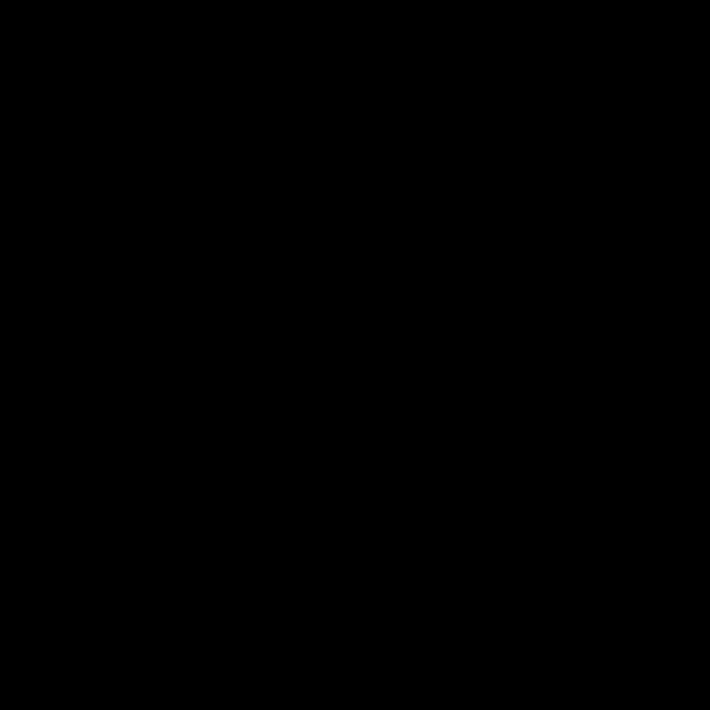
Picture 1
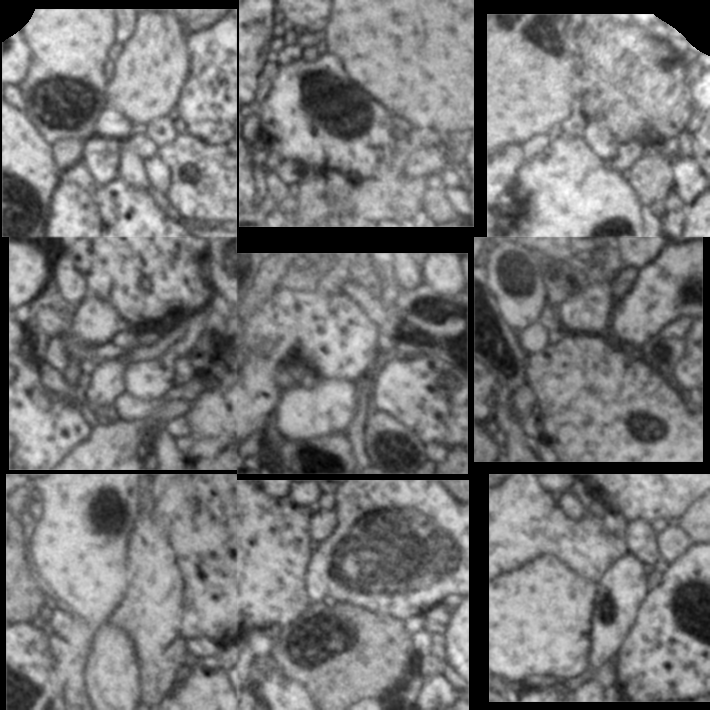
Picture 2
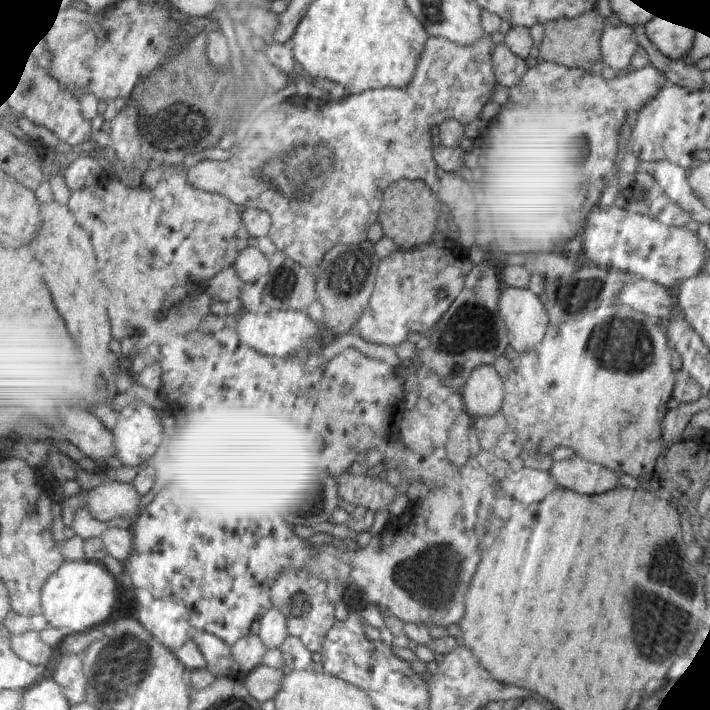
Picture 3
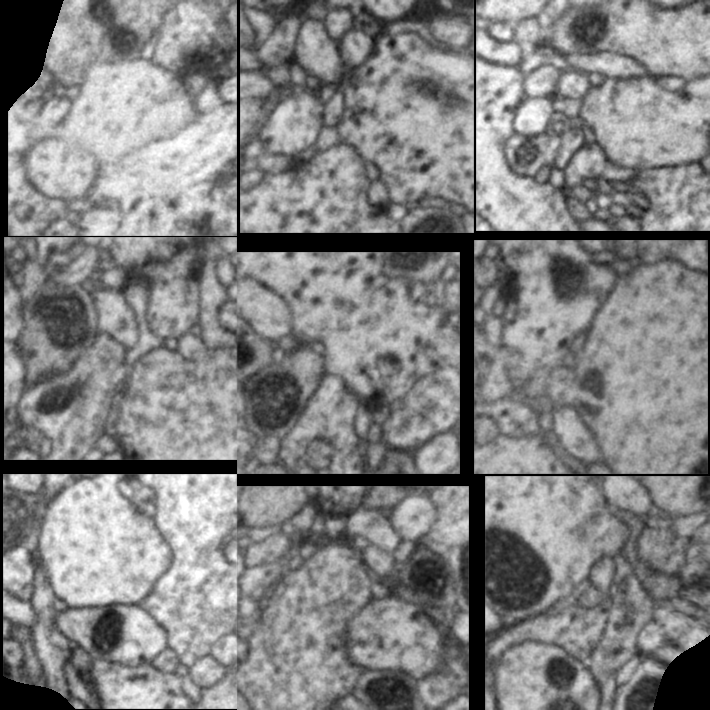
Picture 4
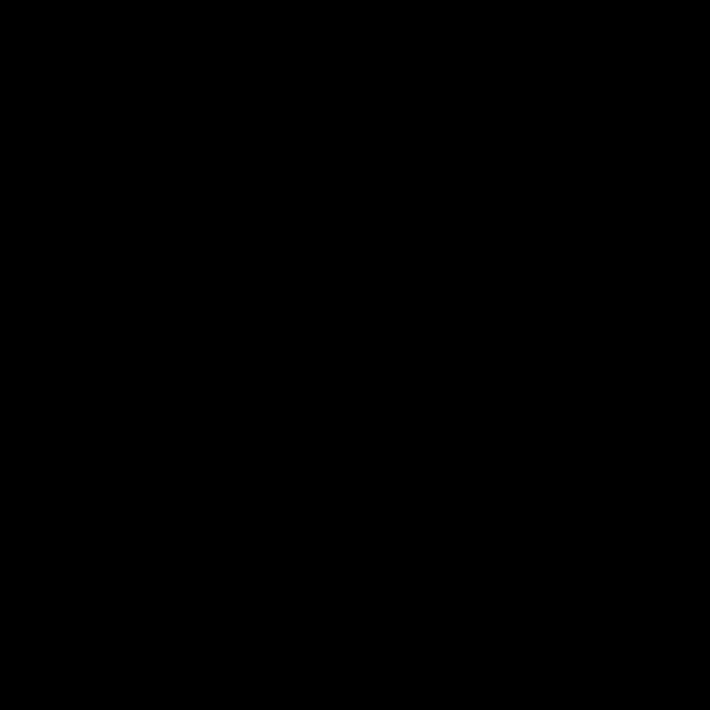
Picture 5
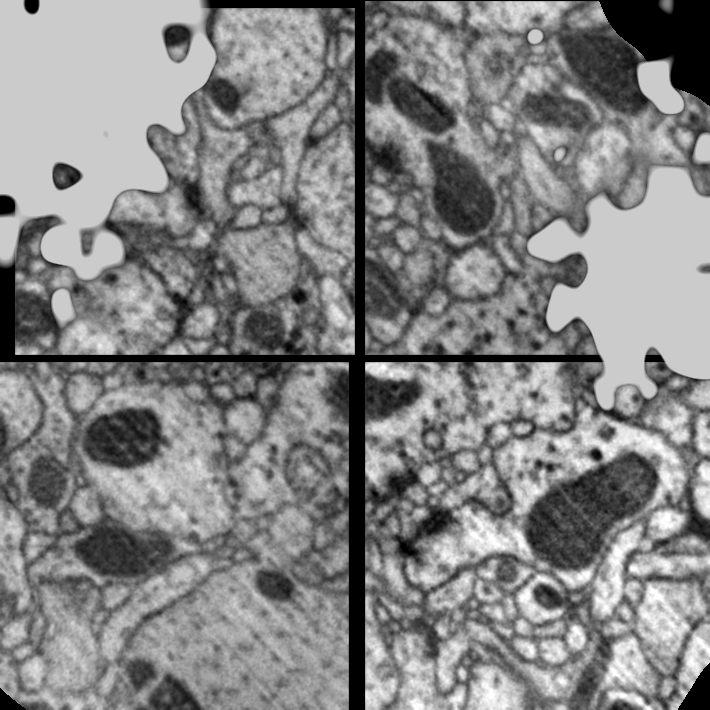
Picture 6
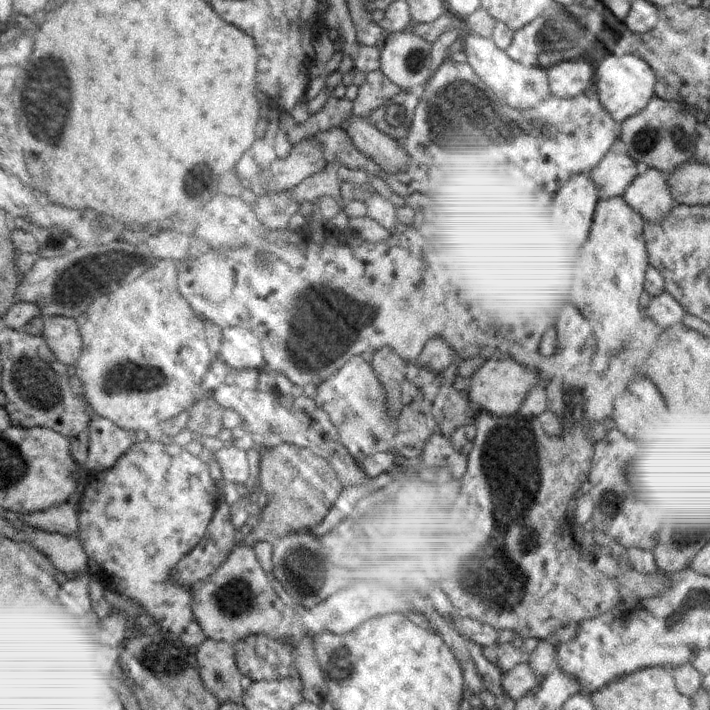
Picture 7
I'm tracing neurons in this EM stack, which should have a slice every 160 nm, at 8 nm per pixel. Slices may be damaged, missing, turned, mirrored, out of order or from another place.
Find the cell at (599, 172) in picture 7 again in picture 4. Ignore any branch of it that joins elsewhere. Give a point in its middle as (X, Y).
(356, 44)

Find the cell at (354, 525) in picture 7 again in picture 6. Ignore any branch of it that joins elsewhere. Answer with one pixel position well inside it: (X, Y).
(264, 192)

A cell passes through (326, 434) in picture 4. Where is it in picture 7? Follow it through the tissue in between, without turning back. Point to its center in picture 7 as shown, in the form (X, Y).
(354, 401)

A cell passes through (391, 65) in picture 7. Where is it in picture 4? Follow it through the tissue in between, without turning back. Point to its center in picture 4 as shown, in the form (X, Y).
(531, 116)

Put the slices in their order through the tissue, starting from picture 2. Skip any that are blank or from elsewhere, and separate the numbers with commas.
2, 3, 4, 6, 7

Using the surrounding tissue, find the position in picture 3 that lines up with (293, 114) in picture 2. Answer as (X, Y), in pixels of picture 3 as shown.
(406, 588)

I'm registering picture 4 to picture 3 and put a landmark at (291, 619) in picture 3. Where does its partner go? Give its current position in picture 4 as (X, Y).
(532, 141)

